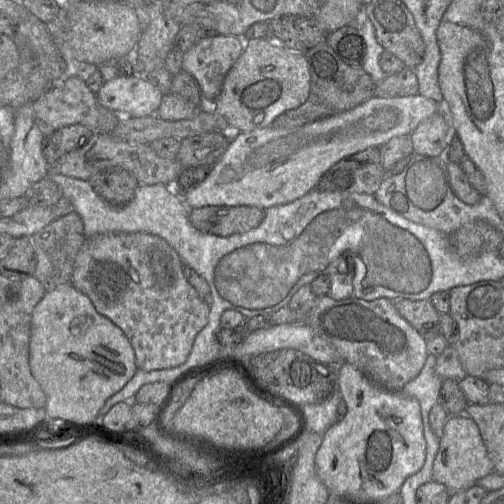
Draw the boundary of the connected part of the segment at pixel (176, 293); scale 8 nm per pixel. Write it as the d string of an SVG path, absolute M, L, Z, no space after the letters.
M105 233L85 240L74 261L71 284L91 300L98 313L124 332L134 349L138 370L171 369L187 360L197 334L209 317L209 305L187 282L183 267L178 253L157 235Z

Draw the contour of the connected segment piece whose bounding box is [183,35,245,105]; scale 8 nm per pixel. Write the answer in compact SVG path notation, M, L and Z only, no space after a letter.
M238 36L205 37L189 49L183 58L183 70L193 75L202 91L203 102L212 104L219 96L224 79L245 49L245 40Z

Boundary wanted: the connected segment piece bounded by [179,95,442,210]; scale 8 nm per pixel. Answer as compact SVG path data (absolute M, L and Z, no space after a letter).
M421 95L372 97L350 110L303 126L294 128L269 126L241 132L231 139L227 150L211 167L206 179L194 189L179 194L189 209L204 206L255 206L266 210L273 206L287 204L314 190L323 173L343 158L368 148L379 148L393 137L411 135L423 120L441 111L440 103Z

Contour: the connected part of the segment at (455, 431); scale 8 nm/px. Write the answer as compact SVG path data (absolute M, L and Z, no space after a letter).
M466 413L450 417L439 439L439 448L433 462L432 481L443 484L451 492L458 492L470 488L492 472L494 464L487 453L475 421Z

